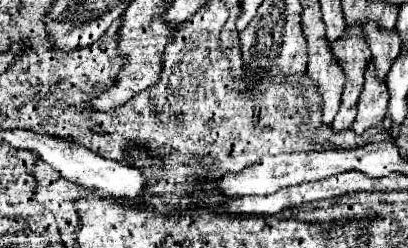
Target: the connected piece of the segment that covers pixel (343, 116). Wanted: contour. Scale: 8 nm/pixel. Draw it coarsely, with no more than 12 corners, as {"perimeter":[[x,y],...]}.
{"perimeter":[[346,26],[332,46],[346,74],[336,133],[354,122],[372,56],[362,26]]}

